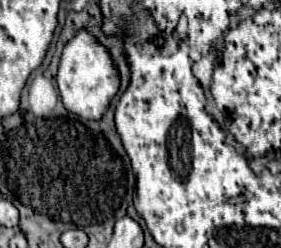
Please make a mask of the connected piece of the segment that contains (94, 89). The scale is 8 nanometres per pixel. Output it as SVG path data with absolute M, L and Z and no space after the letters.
M80 30L74 36L74 40L64 46L56 82L58 82L58 90L60 90L64 106L72 114L82 116L82 118L90 118L90 120L102 118L112 96L120 88L120 80L118 80L114 64L110 62L108 50L104 46L100 46L86 30Z

